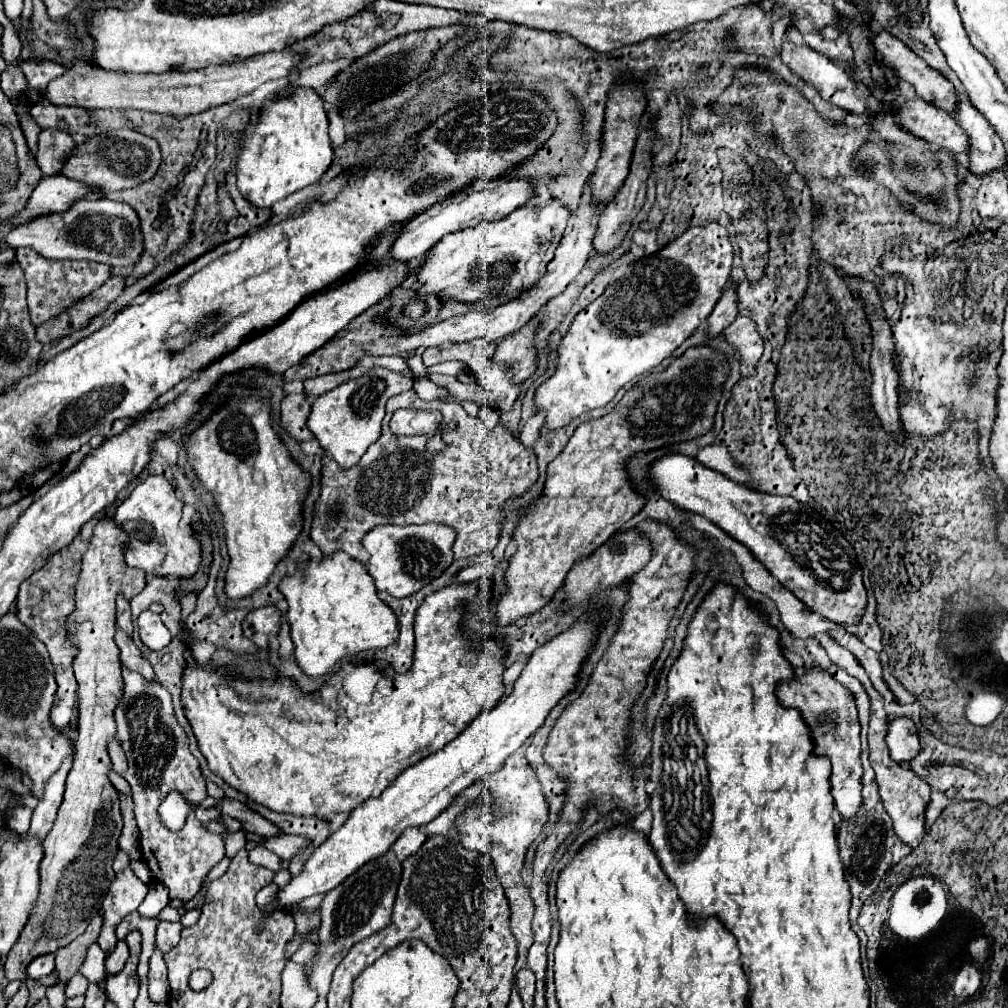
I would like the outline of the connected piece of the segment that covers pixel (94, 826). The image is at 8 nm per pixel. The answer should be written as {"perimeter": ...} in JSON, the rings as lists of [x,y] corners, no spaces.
{"perimeter":[[[110,518],[100,520],[94,528],[94,536],[90,540],[90,546],[82,558],[82,572],[80,572],[80,584],[76,592],[76,608],[66,620],[66,630],[72,646],[76,648],[74,656],[74,674],[78,680],[78,738],[76,738],[76,758],[74,764],[68,772],[66,778],[66,792],[64,792],[64,802],[58,810],[58,818],[48,832],[44,840],[44,858],[40,862],[40,896],[36,902],[36,908],[32,910],[32,916],[28,920],[28,926],[24,928],[22,936],[18,942],[12,946],[12,950],[6,956],[6,978],[8,982],[12,980],[26,980],[26,968],[28,964],[40,956],[40,954],[50,954],[56,952],[58,948],[70,944],[76,936],[80,936],[90,920],[98,914],[100,910],[100,900],[102,894],[110,888],[114,880],[114,870],[112,862],[118,854],[118,840],[122,836],[124,820],[120,812],[120,792],[114,788],[114,784],[108,778],[108,772],[112,770],[112,760],[108,754],[108,744],[110,740],[116,738],[116,718],[114,710],[120,704],[120,698],[124,696],[124,680],[122,680],[122,664],[120,664],[120,652],[114,642],[116,634],[116,596],[122,594],[126,600],[132,600],[144,586],[144,576],[146,572],[140,568],[128,568],[124,564],[122,556],[122,544],[124,544],[124,530],[118,528]]]}

